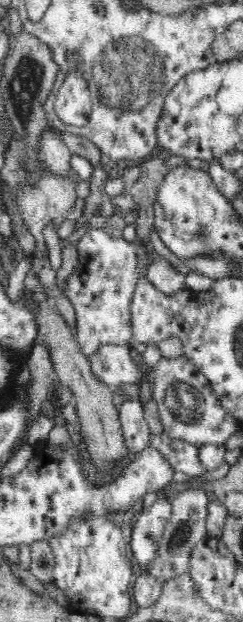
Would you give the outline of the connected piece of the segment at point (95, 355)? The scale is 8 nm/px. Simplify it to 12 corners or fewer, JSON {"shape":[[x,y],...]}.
{"shape":[[104,343],[89,356],[92,374],[111,388],[140,382],[132,352]]}

